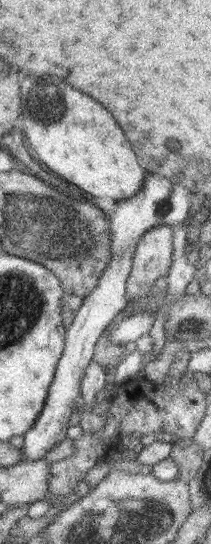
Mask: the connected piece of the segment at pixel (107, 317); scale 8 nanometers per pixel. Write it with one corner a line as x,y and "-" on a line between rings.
147,173
143,180
143,188
127,198
117,202
115,213
108,217
110,222
111,236
111,254
112,259
109,266
103,271
98,285
83,300
81,307
75,312
73,323
66,331
65,346
61,358
58,360
56,371
49,385
48,395
33,426
23,435
24,445
21,448
23,459
21,461
35,461
45,458
46,454
59,445
67,436
69,418
73,410
79,407
79,400
82,398
80,391
81,379
85,374
85,369
91,363
91,357
95,352
95,344
104,330
113,323
123,310
126,308
128,300
126,299
126,284
129,273
132,269
132,258
135,254
135,248
141,240
141,236
147,233
150,228
170,225
177,226
189,216
192,194
175,181
169,181
159,174

